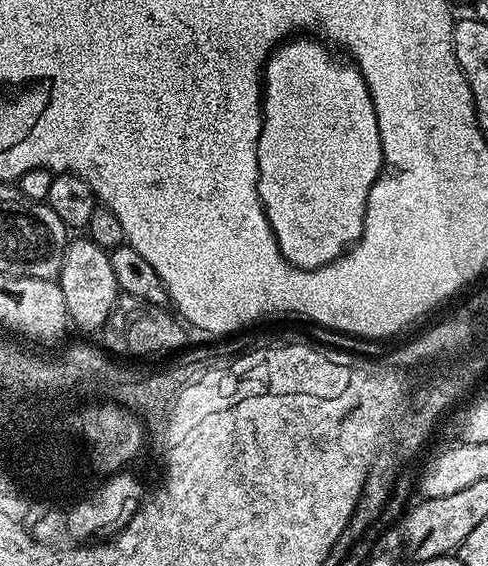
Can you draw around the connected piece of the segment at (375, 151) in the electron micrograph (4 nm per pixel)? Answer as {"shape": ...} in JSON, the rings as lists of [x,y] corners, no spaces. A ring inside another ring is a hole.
{"shape":[[[290,37],[284,40],[274,50],[273,54],[269,56],[263,72],[261,132],[259,133],[259,145],[257,146],[257,192],[283,257],[292,267],[302,267],[304,271],[317,271],[323,265],[334,263],[354,243],[361,240],[361,234],[365,228],[367,197],[371,193],[371,185],[375,185],[375,181],[380,177],[385,167],[383,145],[379,141],[379,121],[375,117],[375,105],[371,101],[371,93],[369,92],[367,81],[362,77],[361,70],[352,62],[344,61],[345,63],[340,63],[337,60],[336,53],[338,54],[332,46],[326,45],[320,38]]]}

